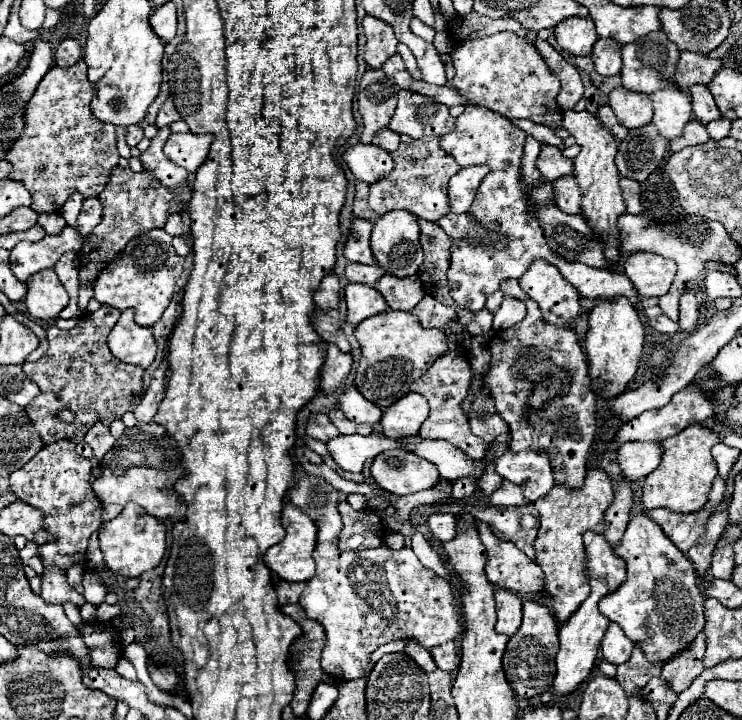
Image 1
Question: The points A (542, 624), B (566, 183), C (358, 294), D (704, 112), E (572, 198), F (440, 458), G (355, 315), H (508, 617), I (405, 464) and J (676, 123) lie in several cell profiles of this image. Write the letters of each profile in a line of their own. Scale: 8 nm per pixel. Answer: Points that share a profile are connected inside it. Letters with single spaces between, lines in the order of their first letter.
A
B E
C G
D
F
H
I
J

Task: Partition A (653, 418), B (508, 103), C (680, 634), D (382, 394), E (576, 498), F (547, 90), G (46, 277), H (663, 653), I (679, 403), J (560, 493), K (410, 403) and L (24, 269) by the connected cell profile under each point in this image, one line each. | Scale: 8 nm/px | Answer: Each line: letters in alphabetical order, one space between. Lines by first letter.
A I
B F
C H
D
E J
G
K
L

